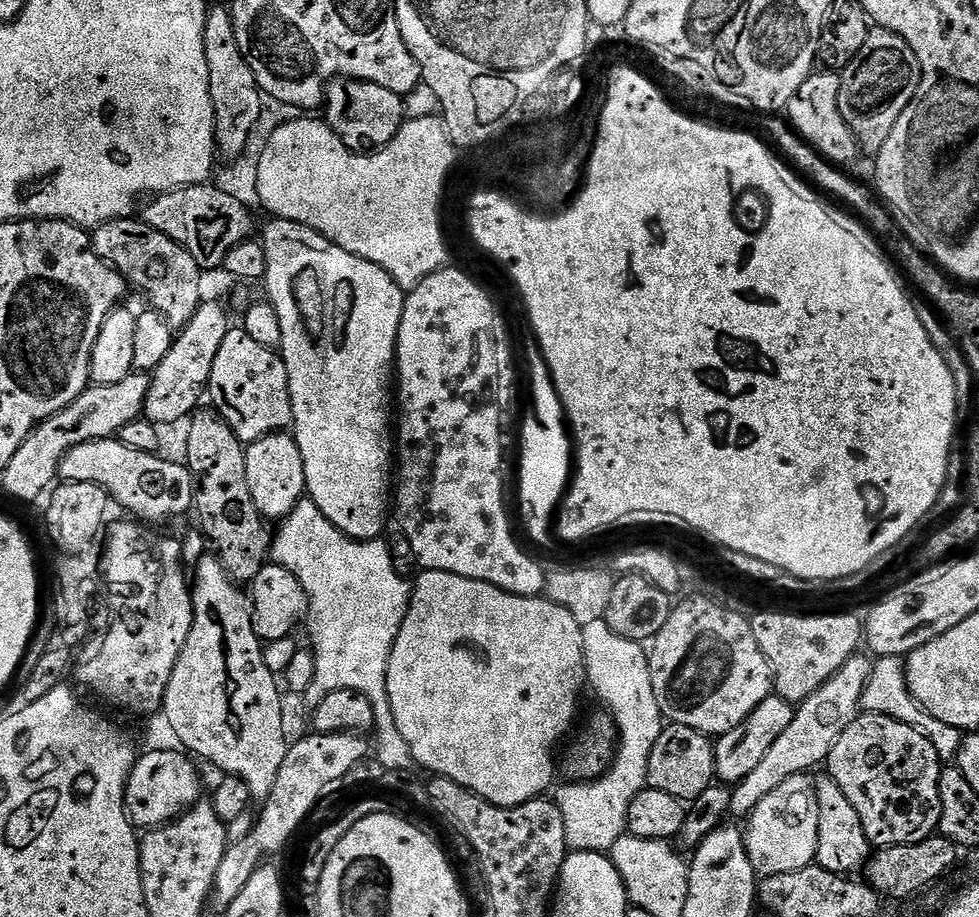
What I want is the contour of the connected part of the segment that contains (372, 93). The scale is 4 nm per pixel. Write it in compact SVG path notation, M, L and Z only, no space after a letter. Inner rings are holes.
M337 78L326 89L326 123L350 151L357 154L379 152L398 134L406 119L405 97L365 80Z

